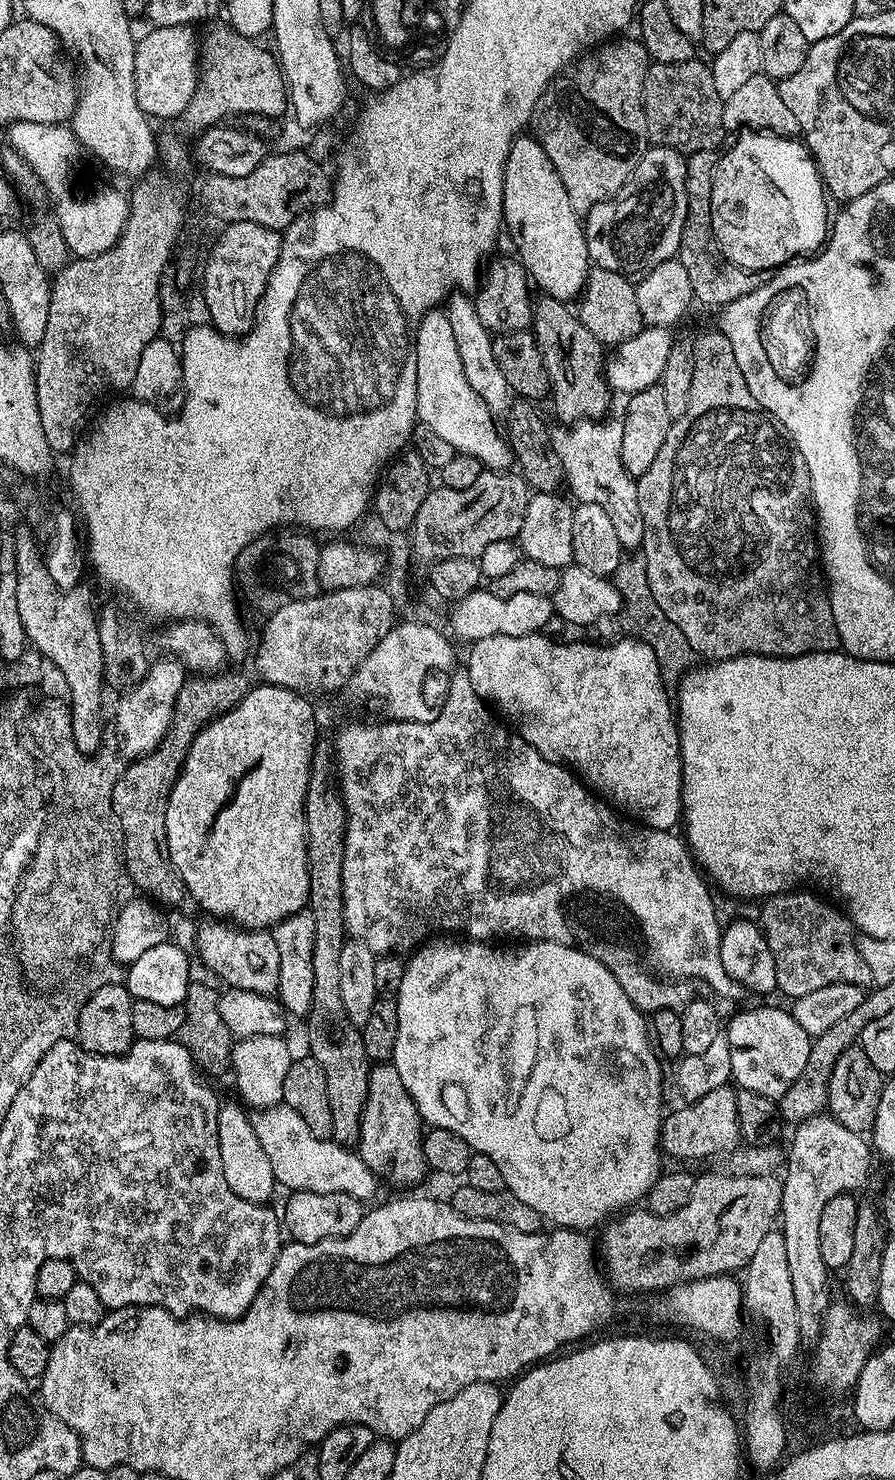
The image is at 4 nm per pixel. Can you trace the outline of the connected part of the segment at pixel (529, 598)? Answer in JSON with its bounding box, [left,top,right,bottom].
[451,590,554,642]

